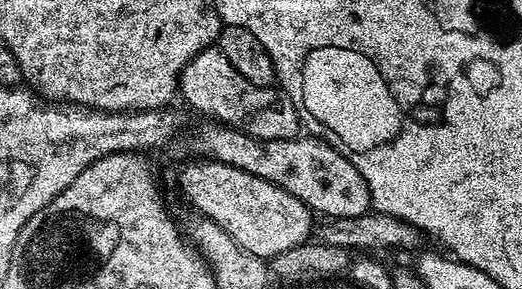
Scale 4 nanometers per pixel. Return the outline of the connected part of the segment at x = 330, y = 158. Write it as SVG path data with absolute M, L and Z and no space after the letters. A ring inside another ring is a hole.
M214 121L206 124L199 131L199 136L195 139L195 147L200 151L202 158L207 161L217 163L228 163L237 169L245 169L245 173L253 173L297 197L306 207L311 208L312 212L319 211L328 220L333 219L352 219L368 214L372 210L371 194L369 185L361 173L351 164L340 151L333 149L329 144L324 143L322 139L314 137L300 137L297 139L286 139L285 141L263 141L262 139L253 139L244 131L234 131L231 127L224 127L221 123Z

